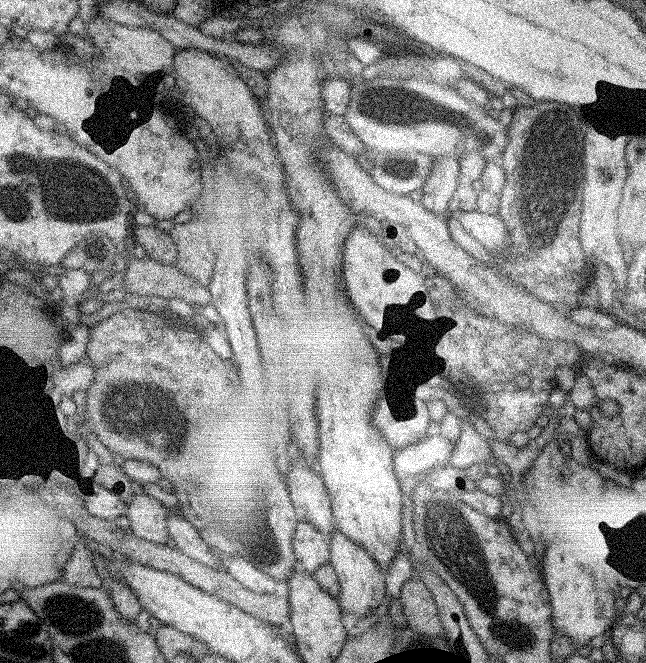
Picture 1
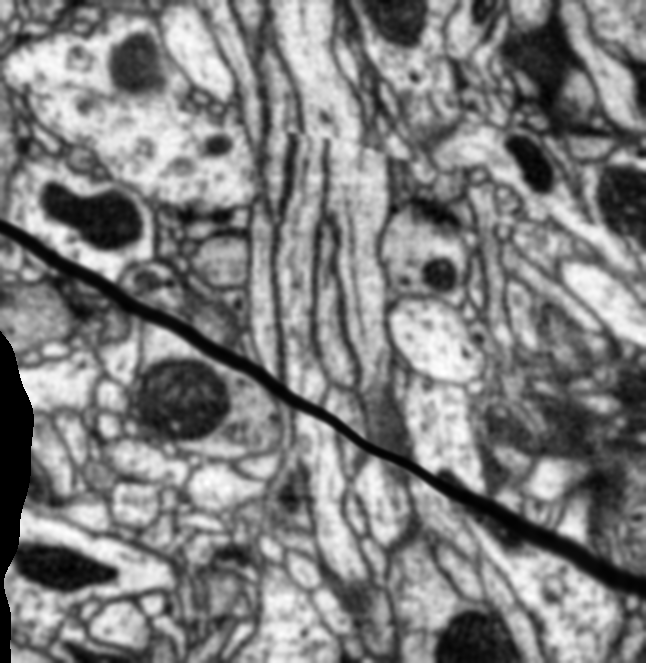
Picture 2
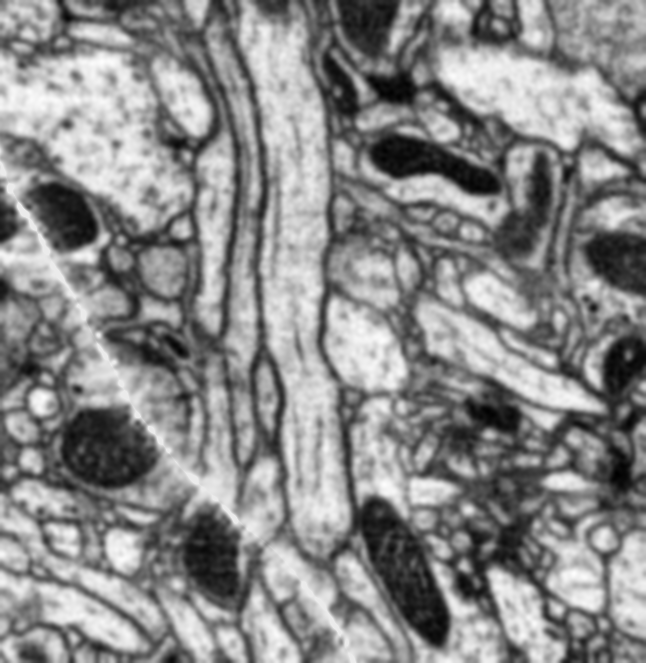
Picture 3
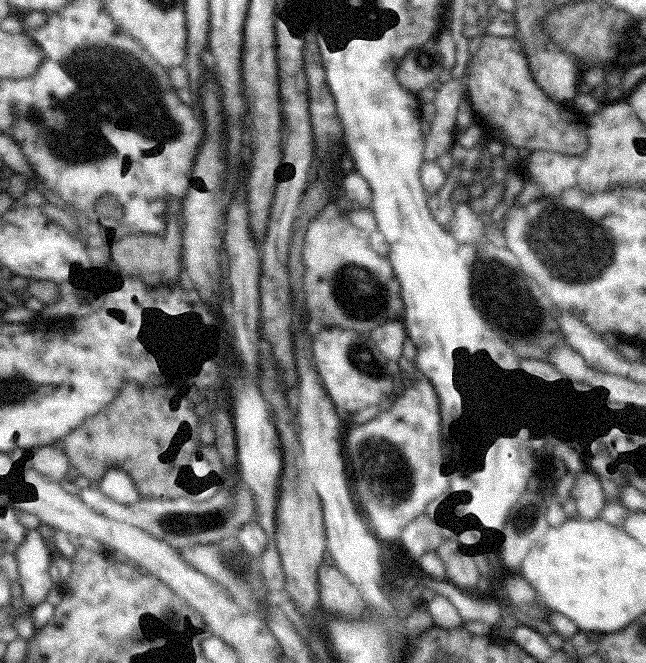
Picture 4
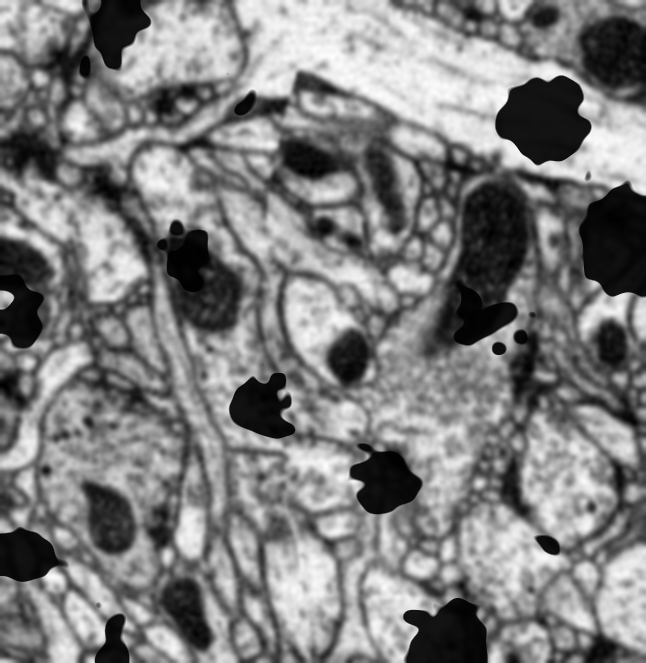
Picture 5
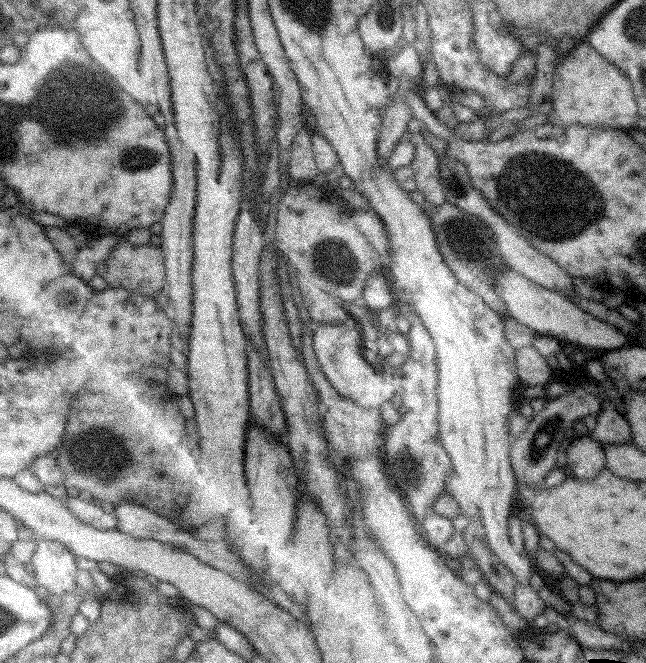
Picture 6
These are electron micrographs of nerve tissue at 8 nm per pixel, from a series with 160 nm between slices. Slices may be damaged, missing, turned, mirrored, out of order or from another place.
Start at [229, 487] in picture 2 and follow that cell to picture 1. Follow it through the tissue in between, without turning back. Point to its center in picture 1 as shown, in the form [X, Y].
[148, 518]

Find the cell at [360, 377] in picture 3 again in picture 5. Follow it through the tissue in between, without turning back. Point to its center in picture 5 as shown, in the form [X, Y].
[333, 343]

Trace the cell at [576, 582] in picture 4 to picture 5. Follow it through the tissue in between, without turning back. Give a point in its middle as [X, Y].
[639, 607]

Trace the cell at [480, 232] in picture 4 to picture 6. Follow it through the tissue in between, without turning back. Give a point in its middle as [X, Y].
[425, 166]

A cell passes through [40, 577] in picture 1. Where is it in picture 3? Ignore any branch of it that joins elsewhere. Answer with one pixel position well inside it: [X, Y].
[10, 553]

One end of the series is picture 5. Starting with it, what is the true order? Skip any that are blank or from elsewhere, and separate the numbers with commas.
5, 1, 3, 2, 6, 4

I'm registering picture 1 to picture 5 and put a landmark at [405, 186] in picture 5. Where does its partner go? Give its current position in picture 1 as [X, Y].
[458, 127]

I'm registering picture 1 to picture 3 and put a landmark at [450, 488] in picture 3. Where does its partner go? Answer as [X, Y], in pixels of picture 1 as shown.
[486, 440]

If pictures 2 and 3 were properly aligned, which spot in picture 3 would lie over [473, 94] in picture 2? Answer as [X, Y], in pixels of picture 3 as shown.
[440, 124]

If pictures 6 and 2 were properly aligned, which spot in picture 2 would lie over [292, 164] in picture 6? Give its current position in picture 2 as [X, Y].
[399, 181]

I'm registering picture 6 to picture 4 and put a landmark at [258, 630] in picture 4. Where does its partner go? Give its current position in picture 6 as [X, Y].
[285, 628]

